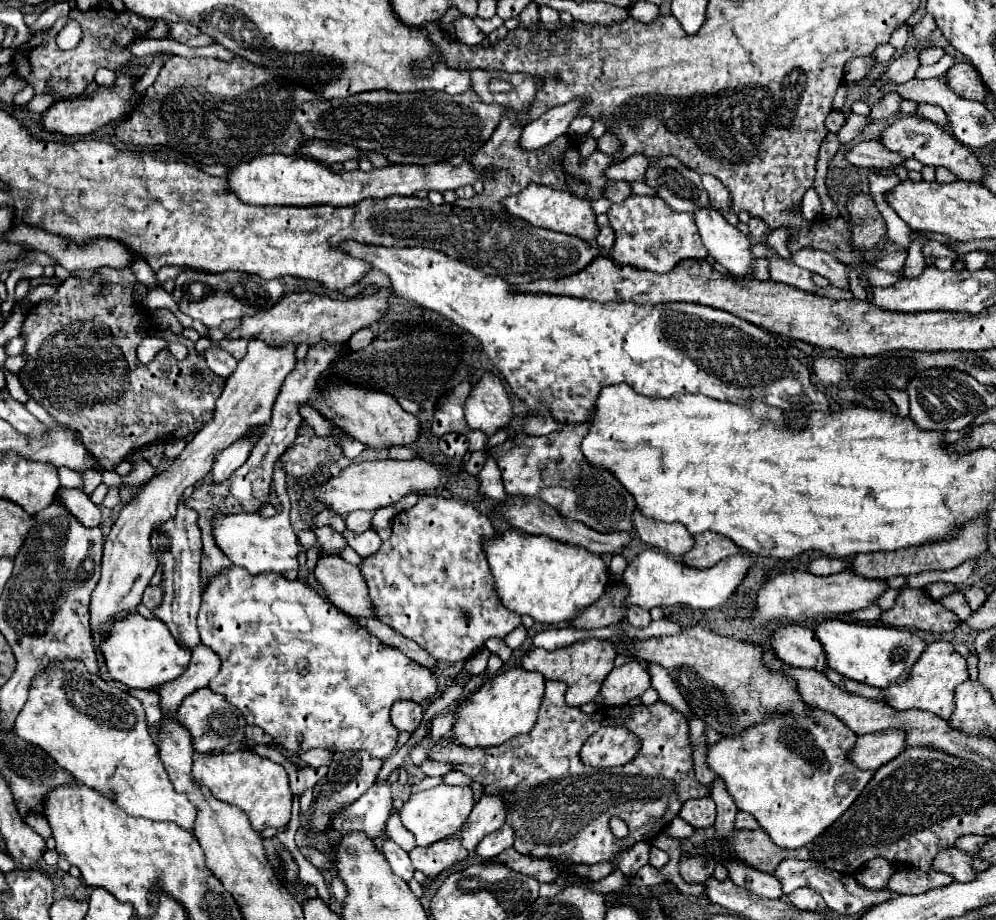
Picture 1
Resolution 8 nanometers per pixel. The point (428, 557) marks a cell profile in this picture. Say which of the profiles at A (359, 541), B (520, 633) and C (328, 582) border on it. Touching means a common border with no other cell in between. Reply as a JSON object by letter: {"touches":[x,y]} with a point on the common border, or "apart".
{"A":{"touches":[375,551]},"B":{"touches":[512,630]},"C":{"touches":[367,590]}}

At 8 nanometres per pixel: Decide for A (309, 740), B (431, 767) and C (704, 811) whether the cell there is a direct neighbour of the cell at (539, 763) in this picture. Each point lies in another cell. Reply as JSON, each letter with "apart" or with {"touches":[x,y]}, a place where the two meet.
{"A":"apart","B":{"touches":[442,762]},"C":{"touches":[689,799]}}

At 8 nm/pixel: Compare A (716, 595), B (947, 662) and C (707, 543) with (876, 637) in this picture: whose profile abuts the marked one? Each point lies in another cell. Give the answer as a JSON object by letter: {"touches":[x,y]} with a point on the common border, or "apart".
{"A":"apart","B":{"touches":[910,670]},"C":"apart"}

